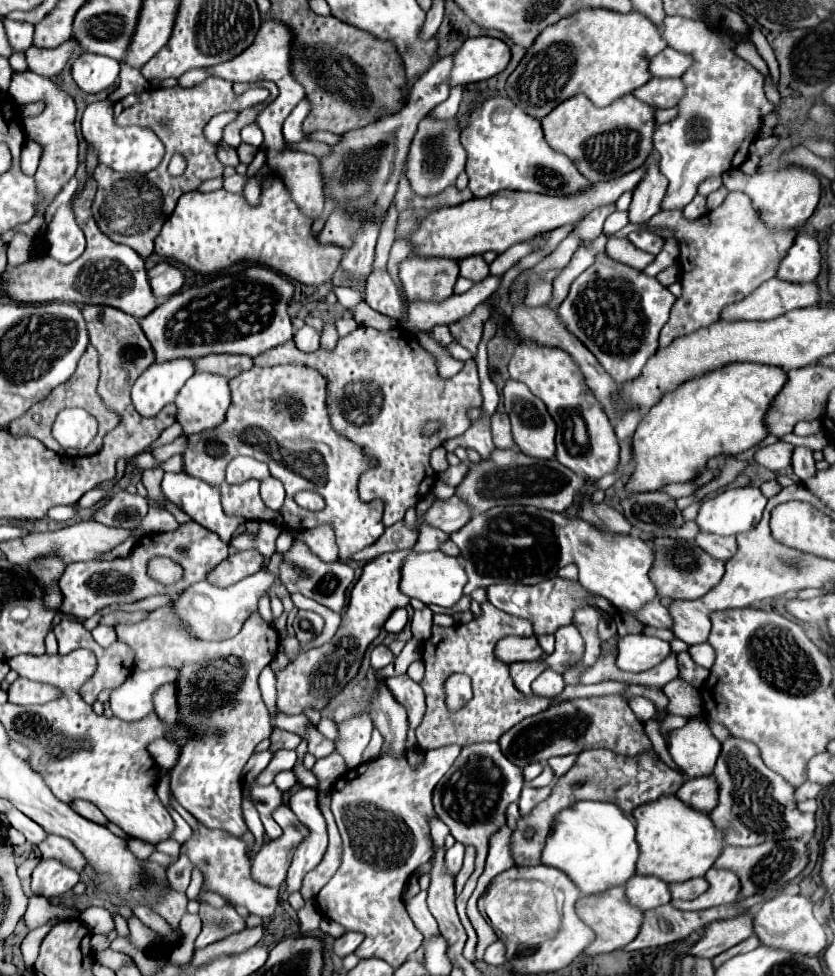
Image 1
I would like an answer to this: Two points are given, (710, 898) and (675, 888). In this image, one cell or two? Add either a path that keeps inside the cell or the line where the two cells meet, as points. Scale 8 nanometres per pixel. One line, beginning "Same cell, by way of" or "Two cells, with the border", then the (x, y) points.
Two cells, with the border (672, 900), (691, 901), (692, 899), (699, 897), (700, 895), (702, 895), (702, 893), (705, 893), (709, 887), (709, 883), (705, 880), (705, 878)

